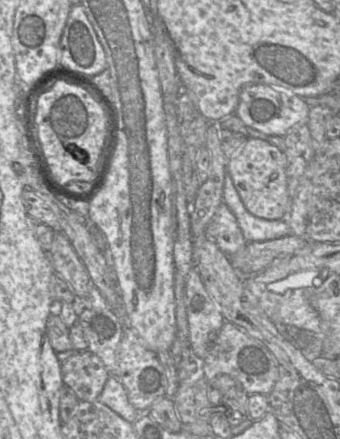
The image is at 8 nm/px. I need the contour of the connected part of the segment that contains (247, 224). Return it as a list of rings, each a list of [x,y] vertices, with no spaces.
[[[228,172],[224,178],[223,202],[235,216],[247,243],[273,240],[290,234],[286,219],[267,220],[249,213],[243,205]]]

